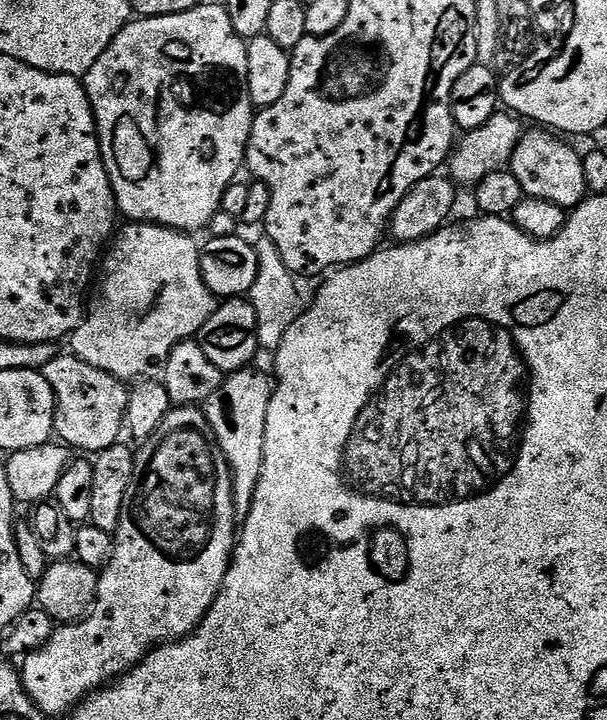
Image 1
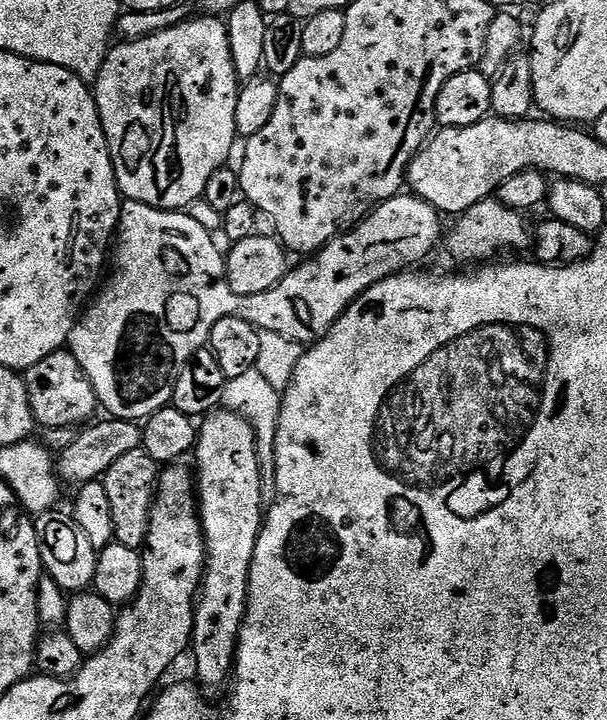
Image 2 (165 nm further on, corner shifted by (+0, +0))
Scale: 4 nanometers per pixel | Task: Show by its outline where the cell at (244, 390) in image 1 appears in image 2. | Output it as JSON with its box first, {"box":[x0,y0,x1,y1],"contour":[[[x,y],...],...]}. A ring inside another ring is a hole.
{"box":[190,410,266,689],"contour":[[[216,410],[205,415],[202,423],[194,449],[194,475],[206,559],[204,581],[196,598],[190,656],[196,659],[199,683],[207,689],[220,688],[224,683],[225,687],[234,672],[236,647],[248,605],[250,566],[266,515],[266,503],[255,431],[246,418],[227,410]]]}

